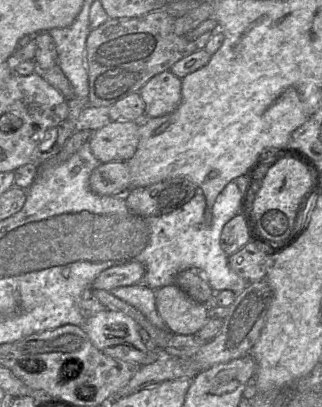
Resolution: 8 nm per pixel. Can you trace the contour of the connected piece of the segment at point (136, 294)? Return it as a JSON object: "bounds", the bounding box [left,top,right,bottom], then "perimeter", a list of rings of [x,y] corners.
{"bounds":[110,282,168,330],"perimeter":[[[140,282],[135,285],[114,288],[110,293],[141,311],[154,326],[168,330],[165,321],[157,311],[155,291]]]}

